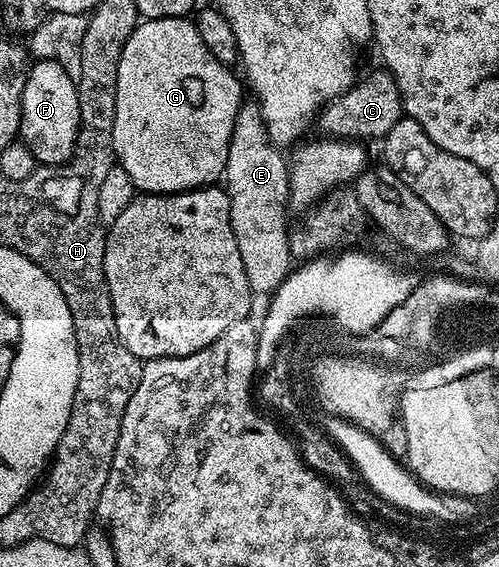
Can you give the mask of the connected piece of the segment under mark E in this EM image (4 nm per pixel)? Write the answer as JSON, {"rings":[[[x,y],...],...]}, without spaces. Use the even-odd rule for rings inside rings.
{"rings":[[[255,101],[244,102],[236,115],[235,127],[232,129],[223,183],[229,199],[231,229],[239,246],[239,255],[242,256],[248,285],[253,293],[259,297],[273,294],[293,269],[293,260],[290,255],[289,225],[285,223],[285,211],[289,209],[289,168],[286,156],[282,156],[280,153],[282,153],[280,148],[267,135],[261,108]]]}

